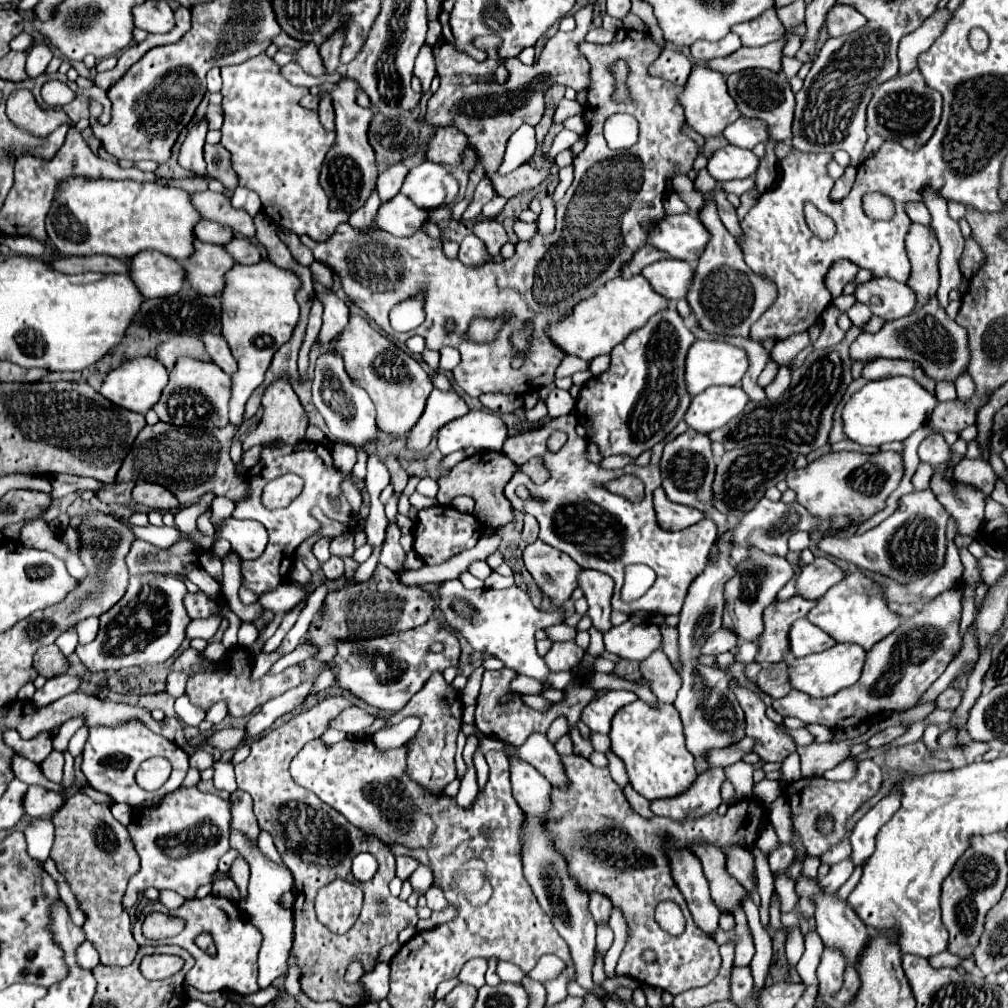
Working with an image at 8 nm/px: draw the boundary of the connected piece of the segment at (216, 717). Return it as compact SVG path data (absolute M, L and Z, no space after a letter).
M219 701L219 703L215 703L215 705L207 711L205 721L213 723L213 725L219 725L219 723L225 719L225 715L227 715L227 705L225 705L223 701Z

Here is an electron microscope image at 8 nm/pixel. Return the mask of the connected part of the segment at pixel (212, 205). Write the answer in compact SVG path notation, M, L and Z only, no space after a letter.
M203 191L203 193L193 193L191 195L195 207L201 211L203 219L211 219L217 223L223 223L227 227L231 227L233 231L253 239L255 237L255 225L253 219L245 213L239 211L231 205L231 201L227 197L223 197L221 193L211 193L211 191Z

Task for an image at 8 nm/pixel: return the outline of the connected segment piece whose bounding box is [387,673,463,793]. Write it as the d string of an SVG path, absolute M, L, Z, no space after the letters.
M441 673L431 675L431 679L425 683L425 687L411 697L411 701L397 711L387 725L395 725L401 719L417 715L423 723L419 733L413 737L409 745L409 755L407 755L407 773L411 779L417 783L431 783L433 793L441 793L447 783L451 783L457 775L455 769L455 739L461 727L461 715L463 715L463 703L459 695L453 691L453 687L443 679Z

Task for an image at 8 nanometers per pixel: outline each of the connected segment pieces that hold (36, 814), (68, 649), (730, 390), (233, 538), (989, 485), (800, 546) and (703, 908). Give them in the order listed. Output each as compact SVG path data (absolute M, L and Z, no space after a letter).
M31 785L25 799L23 799L23 809L29 817L41 819L41 817L51 817L55 811L59 811L59 807L63 803L65 801L59 793L53 793L53 791L47 791L43 787Z
M73 629L65 631L63 635L59 635L59 639L55 643L63 651L63 655L71 655L75 651L75 647L77 647L77 635L75 635Z
M739 385L709 387L707 391L693 397L685 421L689 423L691 429L709 433L713 429L723 427L735 415L739 415L745 409L747 401L749 397Z
M227 519L221 537L227 539L233 551L241 559L255 559L263 553L267 545L267 529L257 521L241 521L241 519Z
M963 459L963 463L959 463L953 475L963 483L975 483L977 487L983 487L983 491L993 491L999 479L989 461L985 459Z
M799 531L799 533L793 533L793 535L789 537L789 549L791 549L791 551L799 553L799 551L803 551L805 547L809 547L809 533L807 533L807 531Z
M671 851L671 873L675 875L675 883L679 883L695 925L707 935L713 935L719 927L721 913L711 901L699 857L691 855L691 851Z

